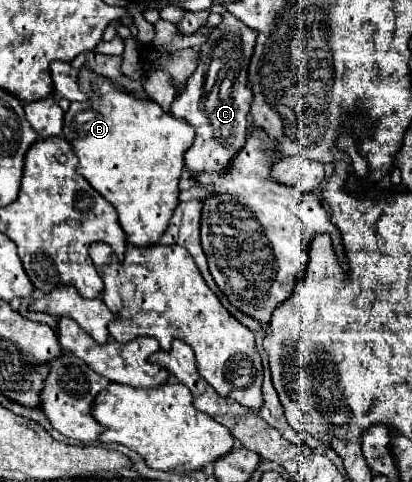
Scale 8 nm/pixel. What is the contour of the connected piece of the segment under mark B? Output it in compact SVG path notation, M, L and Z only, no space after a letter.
M86 65L80 67L78 83L82 87L94 87L86 101L70 103L70 109L64 115L62 137L72 141L74 153L78 155L78 173L90 181L118 211L120 225L132 245L152 245L158 243L160 235L168 227L168 221L178 205L178 181L184 167L184 153L192 145L194 127L184 119L166 113L156 101L134 95L132 91L116 85L114 81L94 73Z

